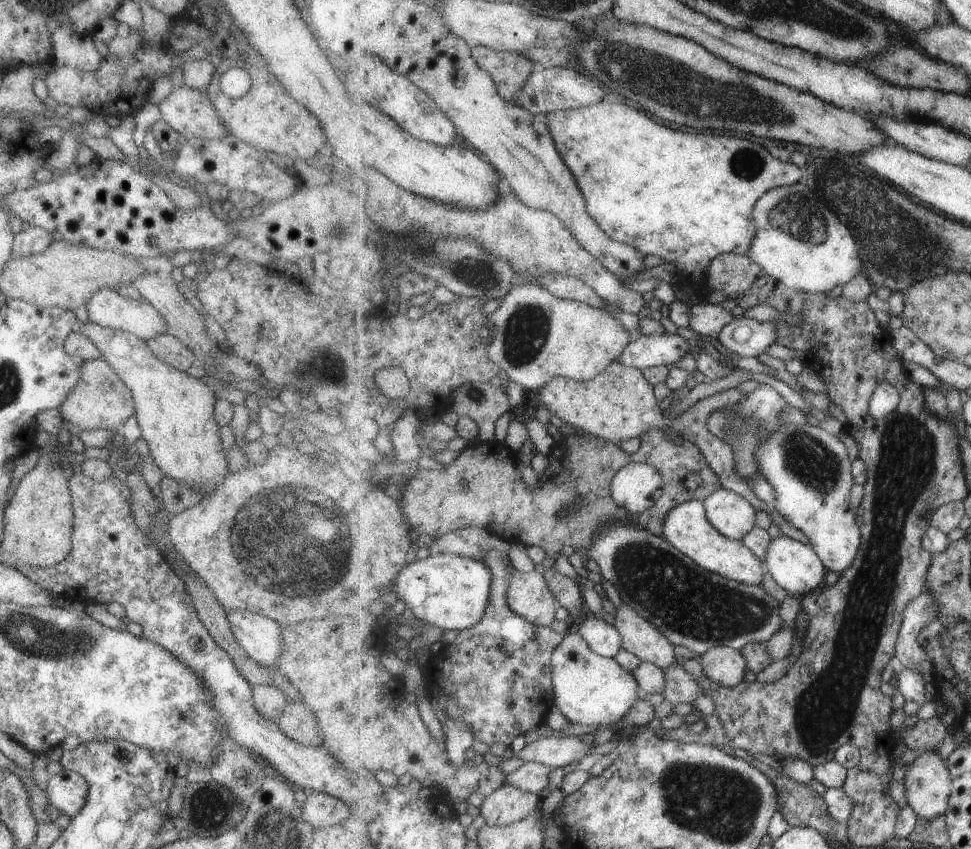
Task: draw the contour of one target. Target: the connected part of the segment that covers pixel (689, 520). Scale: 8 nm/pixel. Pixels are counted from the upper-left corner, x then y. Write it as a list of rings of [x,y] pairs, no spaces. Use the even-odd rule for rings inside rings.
[[[691,500],[673,508],[663,522],[663,532],[665,538],[675,548],[682,550],[703,568],[732,581],[761,586],[763,576],[769,573],[767,566],[764,566],[761,560],[743,544],[743,540],[729,538],[713,526],[703,500]]]

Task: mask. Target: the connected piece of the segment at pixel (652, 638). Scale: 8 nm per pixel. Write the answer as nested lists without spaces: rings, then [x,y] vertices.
[[[623,602],[616,608],[613,624],[622,634],[623,649],[666,670],[678,664],[676,646],[639,612]]]

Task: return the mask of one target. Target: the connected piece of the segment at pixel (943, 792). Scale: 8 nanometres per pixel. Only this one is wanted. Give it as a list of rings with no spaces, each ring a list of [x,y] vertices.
[[[938,750],[919,753],[905,772],[905,796],[917,818],[933,820],[949,808],[952,774]]]

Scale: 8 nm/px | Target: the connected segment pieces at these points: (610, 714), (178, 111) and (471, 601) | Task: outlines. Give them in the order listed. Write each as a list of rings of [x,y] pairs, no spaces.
[[[579,632],[566,633],[565,640],[554,652],[552,665],[555,675],[555,706],[572,724],[617,727],[625,722],[626,714],[629,714],[631,708],[639,702],[637,694],[641,692],[641,686],[634,672],[627,672],[615,658],[597,654]]]
[[[185,84],[181,88],[173,87],[158,108],[160,120],[185,139],[216,139],[227,134],[227,128],[221,124],[204,91],[193,90]]]
[[[453,553],[431,554],[405,566],[392,589],[418,620],[425,620],[440,629],[463,632],[483,620],[494,578],[493,568],[484,560]]]

